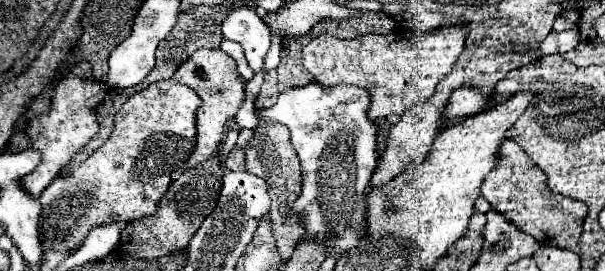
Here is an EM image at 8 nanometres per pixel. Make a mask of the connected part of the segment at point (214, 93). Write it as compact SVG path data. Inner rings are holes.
M199 49L193 53L193 57L189 57L173 75L173 79L177 83L185 83L189 85L193 91L197 91L197 95L201 97L202 103L197 111L197 145L193 155L189 157L189 161L185 165L181 165L181 169L177 169L173 173L173 179L177 179L183 171L197 167L199 163L207 161L207 157L211 159L219 145L225 139L227 133L227 121L233 119L237 115L237 111L243 105L243 83L239 79L239 71L235 61L225 55L221 49Z

